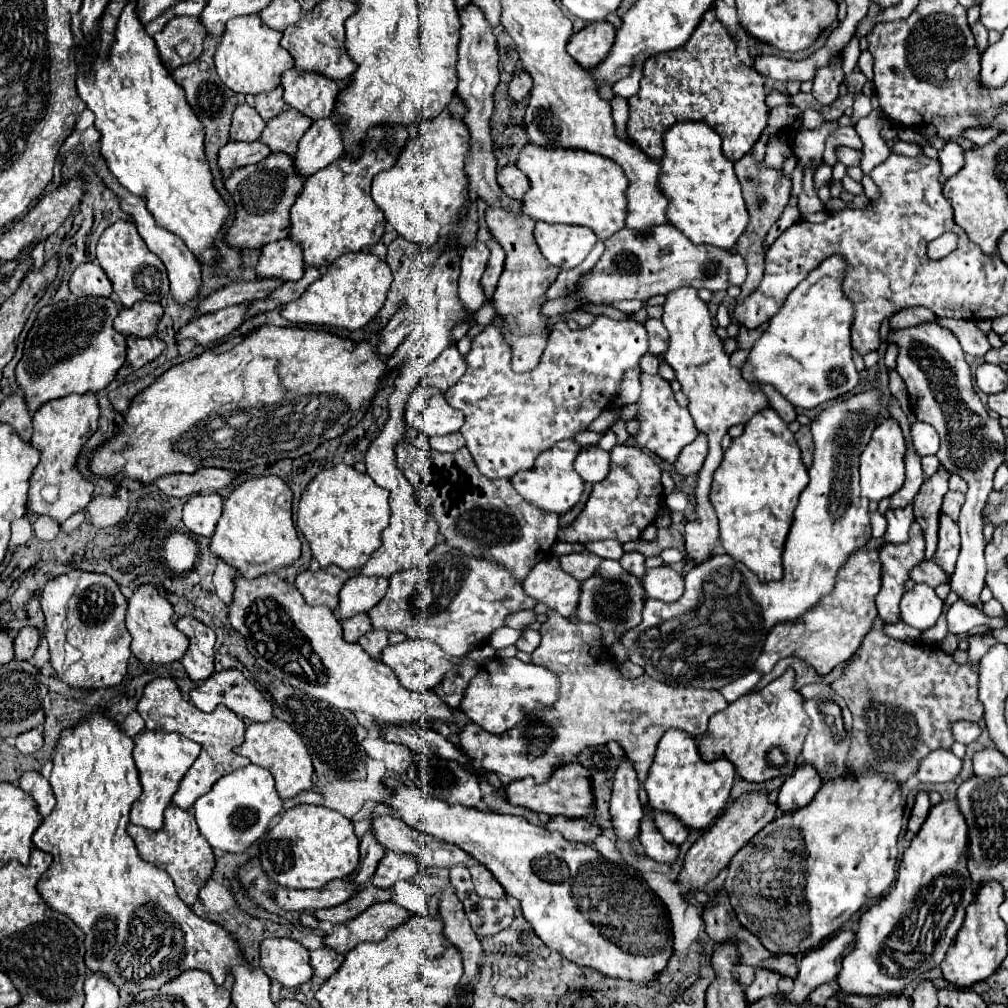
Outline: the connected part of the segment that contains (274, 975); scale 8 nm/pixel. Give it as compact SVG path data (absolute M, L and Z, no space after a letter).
M282 937L282 939L264 939L260 945L260 967L268 973L270 979L280 981L284 987L298 987L312 979L314 969L310 965L310 951L294 939Z

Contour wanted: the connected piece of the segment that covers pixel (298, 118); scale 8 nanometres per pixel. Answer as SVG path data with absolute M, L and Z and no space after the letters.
M288 109L268 121L266 129L260 135L260 141L266 143L272 149L272 153L284 151L288 155L294 155L300 137L310 129L310 125L310 117L304 117L304 113L296 109Z

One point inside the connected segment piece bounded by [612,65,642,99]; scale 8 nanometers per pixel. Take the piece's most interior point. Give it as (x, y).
(629, 85)

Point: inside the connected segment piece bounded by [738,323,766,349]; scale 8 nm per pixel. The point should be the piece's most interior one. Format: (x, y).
(748, 338)

